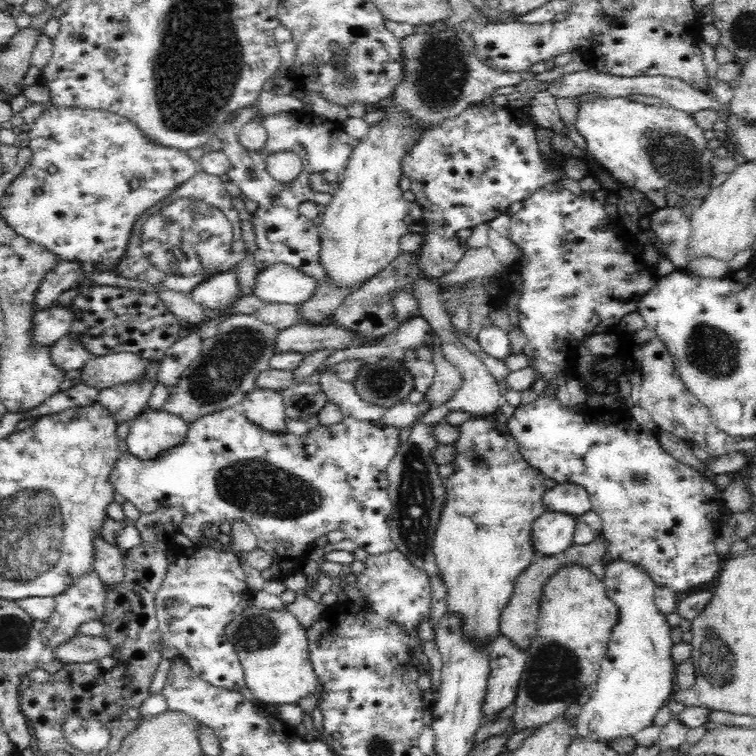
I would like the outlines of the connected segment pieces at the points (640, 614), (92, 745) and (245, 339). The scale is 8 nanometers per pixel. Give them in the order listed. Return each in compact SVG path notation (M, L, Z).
M607 559L604 564L606 576L603 584L608 597L618 605L619 619L610 635L597 681L592 686L593 691L590 698L581 704L580 714L576 717L574 727L575 738L610 743L614 738L633 737L646 726L654 724L656 712L673 696L676 664L672 657L674 643L670 636L671 626L666 621L666 615L662 614L654 603L655 590L658 586L645 570L636 564L613 559Z
M76 715L65 720L64 734L78 750L94 754L106 748L110 740L110 730L100 721Z
M233 314L227 317L218 324L217 333L214 336L202 341L202 350L199 355L182 372L174 392L169 394L160 410L179 416L190 424L206 413L213 413L238 404L244 400L248 392L254 390L256 378L260 376L260 372L270 369L270 359L276 353L276 336L280 331L280 329L262 322L256 316Z

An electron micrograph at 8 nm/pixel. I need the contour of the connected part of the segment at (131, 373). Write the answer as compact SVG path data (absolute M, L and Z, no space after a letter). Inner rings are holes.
M114 352L90 357L81 368L79 382L102 390L116 384L136 382L146 376L148 361L133 352Z

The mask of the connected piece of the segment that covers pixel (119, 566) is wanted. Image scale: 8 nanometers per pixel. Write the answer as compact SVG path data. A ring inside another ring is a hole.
M102 536L95 539L93 570L105 587L120 585L125 578L123 552L105 542Z

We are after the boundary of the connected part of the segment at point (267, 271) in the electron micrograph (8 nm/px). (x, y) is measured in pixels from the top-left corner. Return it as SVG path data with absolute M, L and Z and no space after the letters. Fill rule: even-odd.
M276 263L259 271L253 294L276 304L303 304L314 294L319 281L286 263Z

